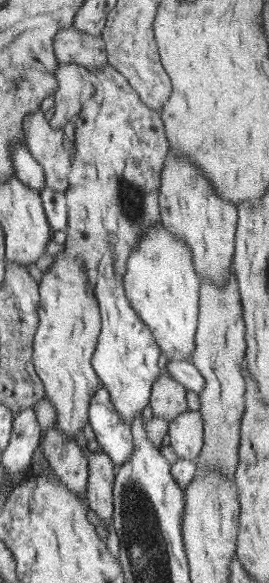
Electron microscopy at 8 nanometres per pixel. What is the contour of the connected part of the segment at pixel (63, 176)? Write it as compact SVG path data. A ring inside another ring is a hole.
M40 109L27 115L23 122L24 145L44 170L44 185L59 192L68 187L71 173L70 152L66 149L66 138L62 128L56 128L46 119Z

